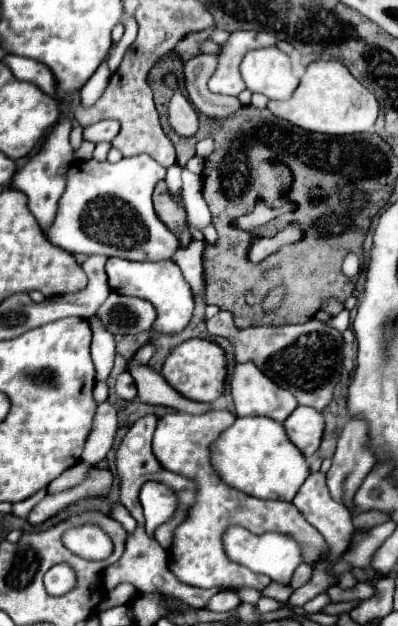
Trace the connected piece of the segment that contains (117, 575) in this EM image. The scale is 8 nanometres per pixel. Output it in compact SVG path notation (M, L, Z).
M136 521L136 523L138 523L138 527L136 527L136 531L128 537L124 555L120 557L120 561L118 561L116 565L110 565L110 567L104 571L104 585L106 585L106 589L114 589L114 587L120 585L120 583L132 583L132 585L136 585L136 589L138 589L140 593L160 591L160 593L164 593L164 595L168 595L168 597L176 597L176 599L184 601L184 603L190 605L192 609L202 609L212 595L224 591L224 587L200 589L200 587L192 587L192 585L186 585L186 583L178 581L178 579L170 573L170 569L168 569L168 563L166 563L166 555L168 555L168 553L166 553L166 549L164 549L154 537L150 537L150 535L146 533L146 529L144 529L146 525L140 525L140 521Z

